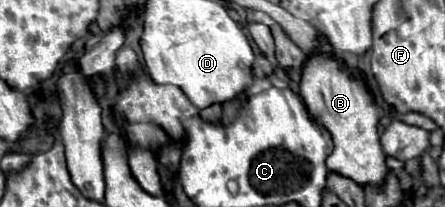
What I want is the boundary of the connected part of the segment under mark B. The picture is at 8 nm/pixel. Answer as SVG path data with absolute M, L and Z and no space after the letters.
M308 58L302 70L300 94L306 106L314 110L314 118L318 118L318 122L322 122L322 126L332 134L334 150L326 158L326 166L332 172L354 180L358 186L384 186L390 170L378 138L378 120L382 118L382 110L374 104L374 98L370 98L370 90L366 90L366 86L358 86L346 70L338 70L338 62L330 62L330 58Z

